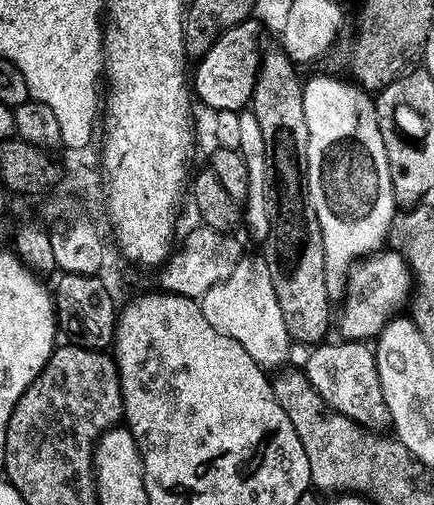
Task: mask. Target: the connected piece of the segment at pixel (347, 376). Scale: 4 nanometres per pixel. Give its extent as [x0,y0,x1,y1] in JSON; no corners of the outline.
[305,340,391,432]

